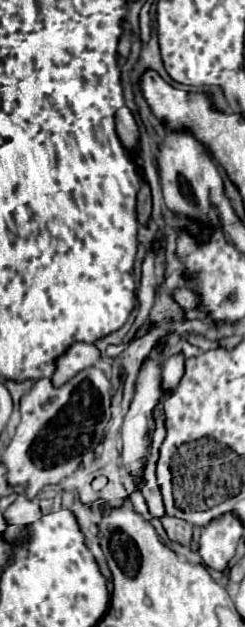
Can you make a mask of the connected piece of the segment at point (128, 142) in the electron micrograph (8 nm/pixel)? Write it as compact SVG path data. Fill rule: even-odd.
M121 107L115 113L115 131L117 131L117 137L123 143L123 147L127 147L129 151L137 149L139 129L137 129L137 123L135 123L135 119L127 107Z

